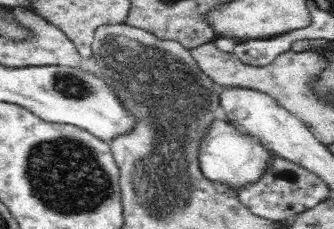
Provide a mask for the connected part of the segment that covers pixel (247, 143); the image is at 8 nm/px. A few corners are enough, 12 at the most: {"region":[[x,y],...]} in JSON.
{"region":[[216,120],[200,162],[234,188],[254,182],[272,153]]}

